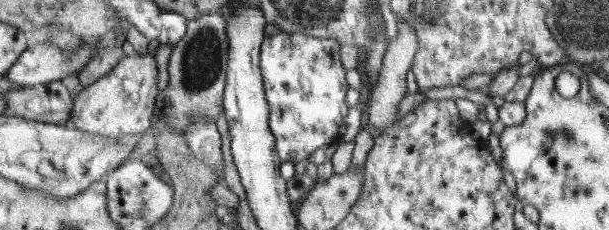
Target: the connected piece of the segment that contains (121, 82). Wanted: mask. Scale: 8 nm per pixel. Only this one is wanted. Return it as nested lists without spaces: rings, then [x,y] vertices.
[[[149,53],[123,56],[106,76],[73,98],[73,112],[67,126],[90,135],[101,135],[102,138],[124,138],[125,135],[148,132],[153,111],[160,106],[161,101],[161,94],[157,90],[158,76],[157,61]]]

